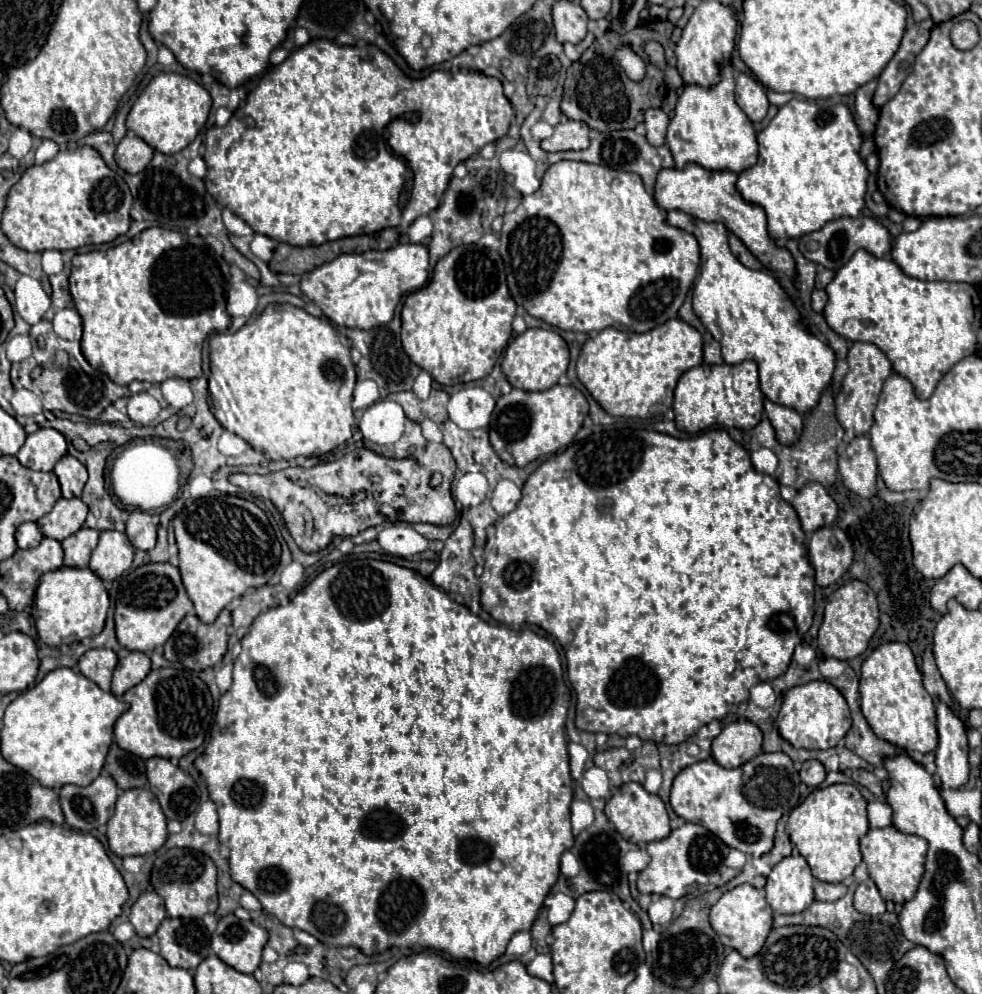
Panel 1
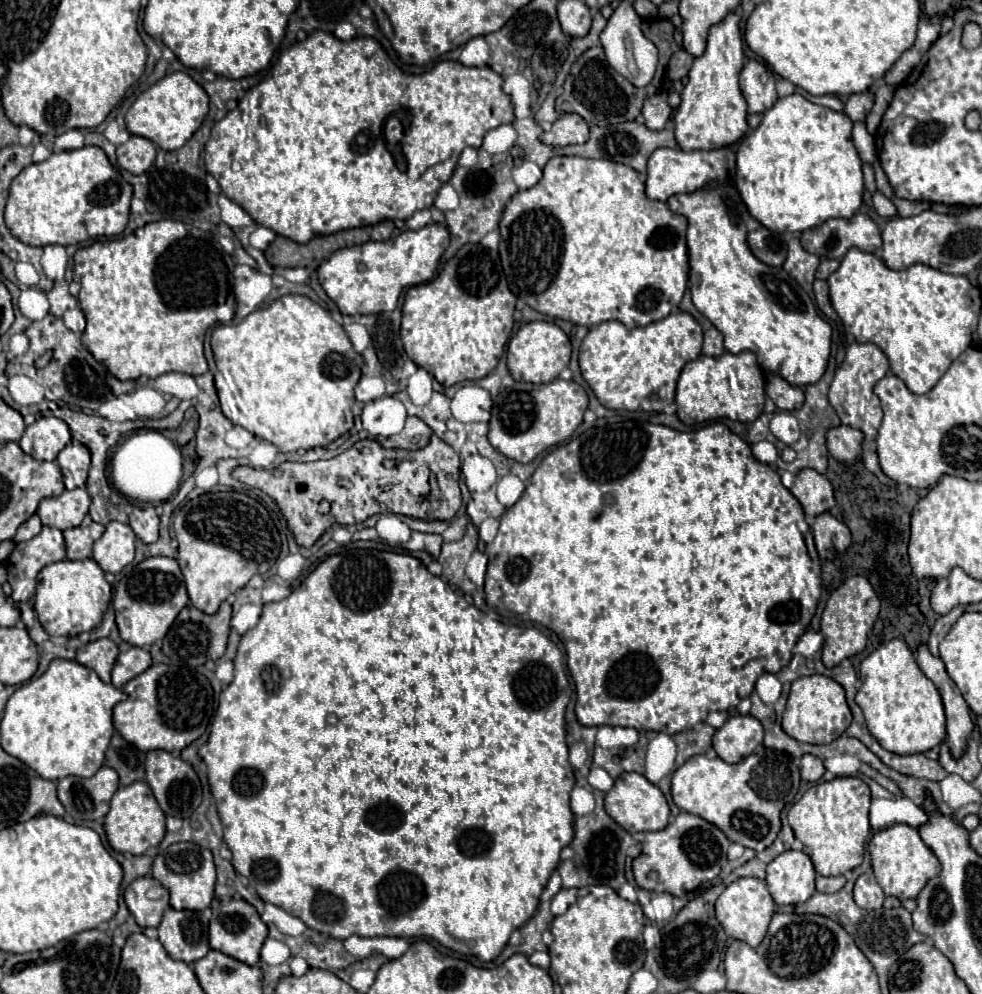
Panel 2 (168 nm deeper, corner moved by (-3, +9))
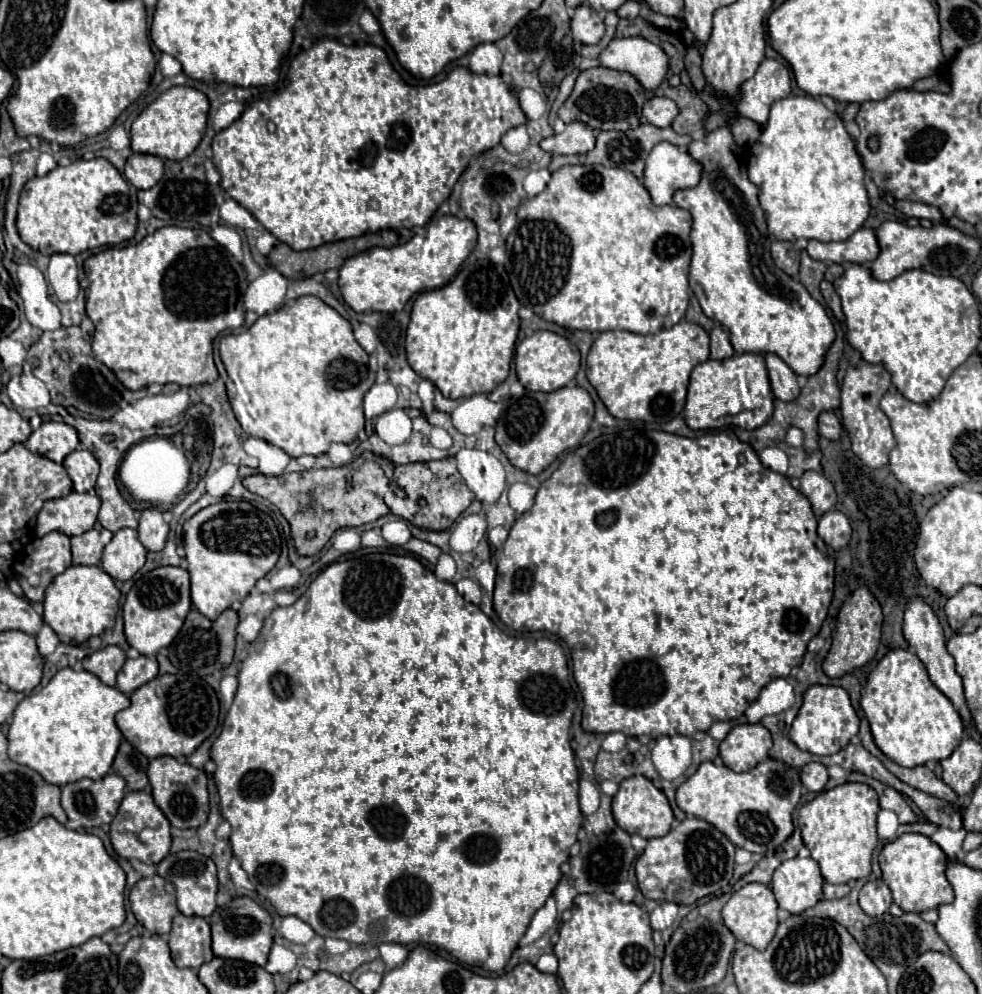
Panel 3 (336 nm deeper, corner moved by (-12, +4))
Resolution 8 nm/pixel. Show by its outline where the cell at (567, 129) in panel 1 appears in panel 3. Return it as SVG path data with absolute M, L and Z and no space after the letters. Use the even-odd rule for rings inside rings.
M574 121L574 123L568 123L560 135L542 139L540 147L546 153L572 155L572 153L586 153L586 151L594 149L594 141L596 141L596 137L594 137L592 127L584 125L582 121Z

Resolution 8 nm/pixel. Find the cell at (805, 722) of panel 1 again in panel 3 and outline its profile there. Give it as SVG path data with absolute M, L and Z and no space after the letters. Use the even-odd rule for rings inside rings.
M812 685L804 693L804 703L792 723L788 737L802 749L814 755L834 755L842 747L850 743L850 739L858 733L860 721L856 711L850 705L850 697L842 687L834 685Z

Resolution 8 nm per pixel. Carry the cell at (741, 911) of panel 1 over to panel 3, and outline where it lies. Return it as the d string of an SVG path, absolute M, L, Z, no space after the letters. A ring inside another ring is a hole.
M748 883L742 889L738 889L730 897L730 901L724 905L722 919L738 941L752 945L754 949L764 949L774 937L774 931L776 931L776 925L778 925L776 913L778 913L778 905L776 905L772 889L762 885L762 883Z

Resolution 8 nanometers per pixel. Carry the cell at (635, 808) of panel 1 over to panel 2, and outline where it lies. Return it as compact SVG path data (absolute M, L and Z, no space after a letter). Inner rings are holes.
M623 772L615 780L615 786L605 794L605 810L617 824L621 824L631 834L663 830L669 824L669 814L671 814L663 792L639 772Z

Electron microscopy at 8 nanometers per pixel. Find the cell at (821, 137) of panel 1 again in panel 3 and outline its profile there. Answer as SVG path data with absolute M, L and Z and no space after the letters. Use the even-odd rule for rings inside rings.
M790 95L772 105L770 119L760 139L752 145L748 177L760 187L760 205L766 211L768 233L774 239L796 241L804 237L816 241L844 241L862 227L870 211L864 187L864 167L856 153L854 139L844 129L842 119L812 97Z

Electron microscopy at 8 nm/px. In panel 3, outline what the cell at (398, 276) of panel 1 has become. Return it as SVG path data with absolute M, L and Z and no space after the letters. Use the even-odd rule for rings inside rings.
M454 215L434 217L422 233L408 243L396 247L372 247L356 257L346 259L340 269L340 291L344 301L358 313L364 311L402 311L412 295L446 285L476 247L476 225L472 219L458 219Z

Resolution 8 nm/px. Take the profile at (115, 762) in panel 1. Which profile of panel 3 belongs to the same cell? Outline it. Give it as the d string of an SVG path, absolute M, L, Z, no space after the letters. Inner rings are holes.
M122 741L112 769L114 773L126 779L128 791L142 791L148 787L146 767L148 767L148 759L132 745L128 745L128 741Z

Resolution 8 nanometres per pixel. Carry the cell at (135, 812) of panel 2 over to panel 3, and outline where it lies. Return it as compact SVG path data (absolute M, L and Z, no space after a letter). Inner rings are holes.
M134 791L124 795L120 809L110 823L110 841L122 859L138 859L148 865L158 865L168 855L172 841L170 823L164 813L160 813L148 791Z

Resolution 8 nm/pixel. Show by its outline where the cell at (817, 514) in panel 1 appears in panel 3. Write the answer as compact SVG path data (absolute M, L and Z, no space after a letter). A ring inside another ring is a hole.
M804 471L800 477L800 493L806 495L816 517L830 511L836 503L834 485L818 471Z

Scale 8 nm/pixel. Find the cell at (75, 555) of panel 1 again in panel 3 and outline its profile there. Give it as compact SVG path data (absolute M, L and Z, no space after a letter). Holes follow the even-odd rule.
M90 529L84 535L72 537L72 565L98 565L102 549L110 543L108 529Z

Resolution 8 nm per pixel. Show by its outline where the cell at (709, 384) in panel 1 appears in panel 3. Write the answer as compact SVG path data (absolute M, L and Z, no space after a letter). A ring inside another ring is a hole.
M736 353L724 361L708 359L694 367L684 407L684 420L690 429L722 429L734 425L752 431L762 427L770 419L772 411L774 395L770 389L764 355Z

